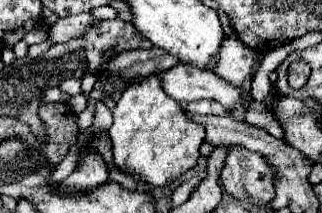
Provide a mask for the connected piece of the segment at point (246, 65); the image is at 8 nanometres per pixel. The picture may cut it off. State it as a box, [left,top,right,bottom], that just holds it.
[214,36,262,86]

